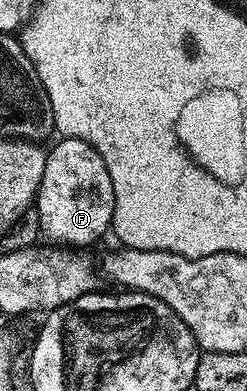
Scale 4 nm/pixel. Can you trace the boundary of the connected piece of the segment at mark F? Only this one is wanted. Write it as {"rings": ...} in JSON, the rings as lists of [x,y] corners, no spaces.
{"rings":[[[59,138],[56,141],[47,152],[45,174],[33,205],[33,210],[39,215],[40,233],[59,246],[95,244],[103,235],[108,235],[113,218],[115,199],[109,170],[105,170],[101,154],[97,154],[89,142],[81,142],[77,138]]]}

